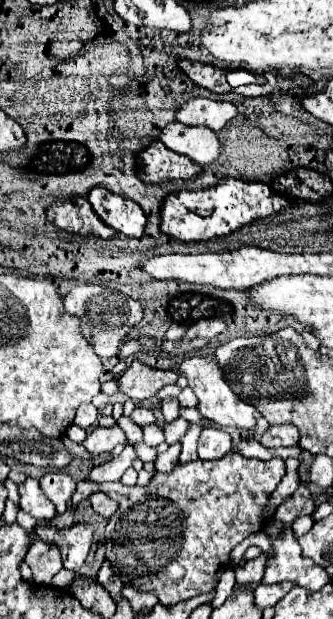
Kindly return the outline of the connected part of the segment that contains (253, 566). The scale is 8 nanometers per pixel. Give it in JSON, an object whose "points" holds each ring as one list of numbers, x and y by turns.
{"points":[[258,555,252,561,246,561,242,567,236,567,236,583,244,585,244,587,252,587,254,583,258,585,264,577,264,563,266,563,266,555]]}

